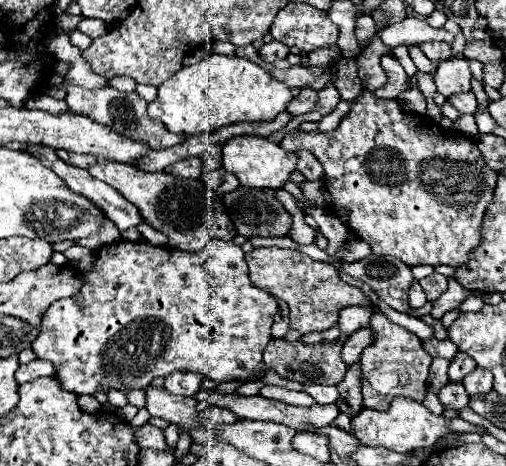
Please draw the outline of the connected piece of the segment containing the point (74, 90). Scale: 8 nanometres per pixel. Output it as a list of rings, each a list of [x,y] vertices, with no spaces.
[[[64,83],[66,89],[68,89],[68,95],[66,95],[66,103],[70,107],[70,111],[74,113],[80,113],[80,115],[88,115],[90,119],[94,121],[100,121],[102,125],[114,129],[116,133],[122,133],[122,137],[130,137],[134,141],[142,141],[146,145],[150,145],[150,149],[158,151],[158,149],[164,149],[164,147],[172,147],[176,143],[176,137],[174,133],[170,133],[158,119],[152,119],[148,113],[146,113],[146,101],[142,97],[138,97],[138,93],[122,93],[114,87],[104,87],[104,89],[96,89],[96,91],[86,91],[86,89],[80,89],[72,83]]]

